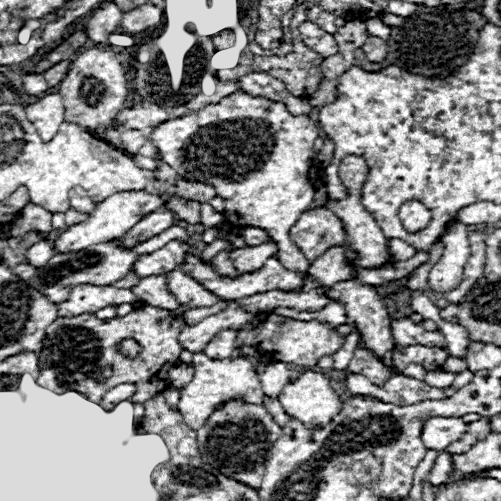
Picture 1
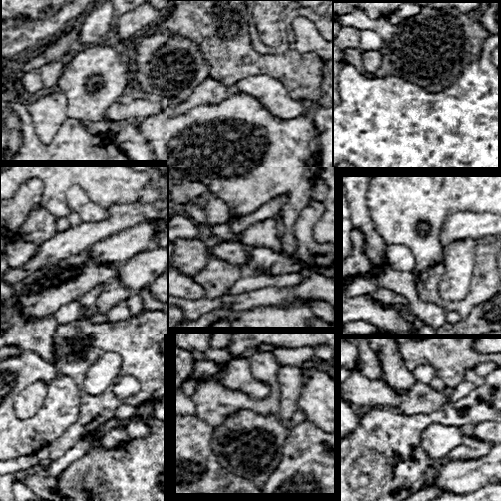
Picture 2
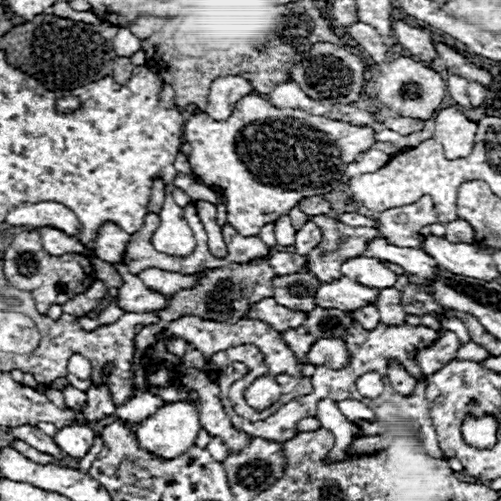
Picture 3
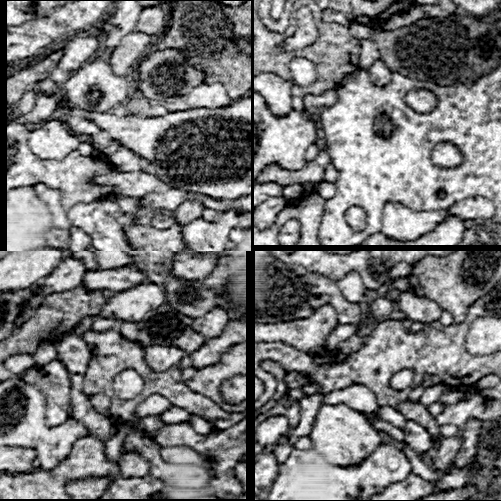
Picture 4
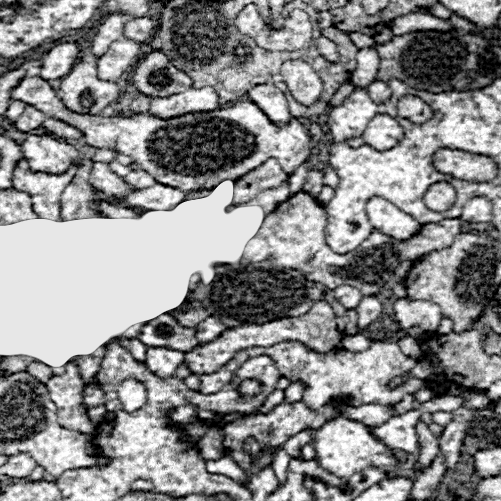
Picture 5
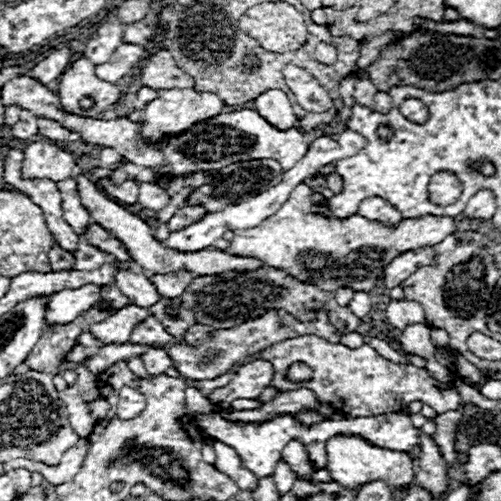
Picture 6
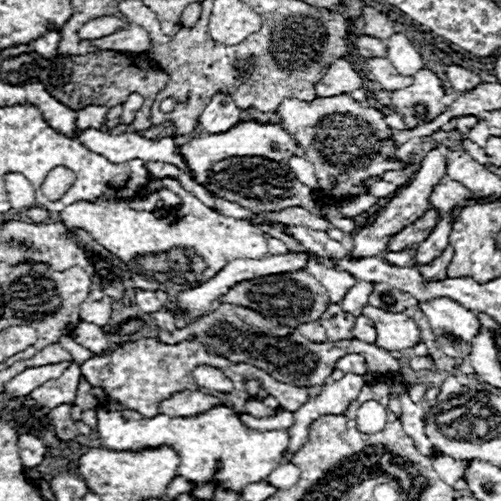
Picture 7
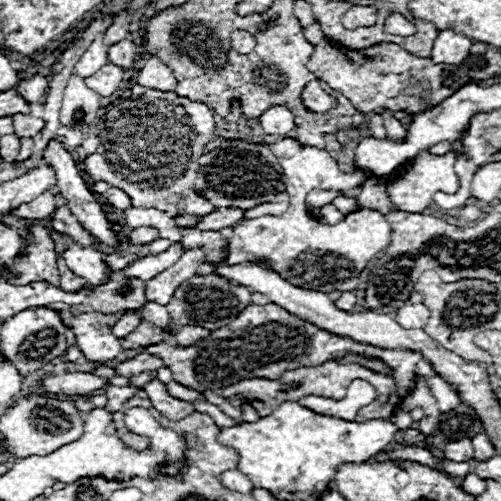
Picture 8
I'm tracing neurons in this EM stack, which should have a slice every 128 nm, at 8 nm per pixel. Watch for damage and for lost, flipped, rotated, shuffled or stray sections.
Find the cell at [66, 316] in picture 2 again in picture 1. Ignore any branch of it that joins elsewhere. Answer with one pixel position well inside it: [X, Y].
[85, 299]

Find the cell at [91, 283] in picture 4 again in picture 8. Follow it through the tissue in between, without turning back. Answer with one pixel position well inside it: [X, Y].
[32, 339]

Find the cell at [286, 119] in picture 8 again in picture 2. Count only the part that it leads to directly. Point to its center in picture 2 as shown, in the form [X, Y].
[272, 94]

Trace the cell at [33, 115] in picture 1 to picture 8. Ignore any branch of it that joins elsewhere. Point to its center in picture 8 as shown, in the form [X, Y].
[0, 199]

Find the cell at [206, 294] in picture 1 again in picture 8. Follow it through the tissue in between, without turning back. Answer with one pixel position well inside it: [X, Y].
[93, 332]

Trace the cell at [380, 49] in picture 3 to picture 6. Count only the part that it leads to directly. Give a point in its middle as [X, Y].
[124, 57]

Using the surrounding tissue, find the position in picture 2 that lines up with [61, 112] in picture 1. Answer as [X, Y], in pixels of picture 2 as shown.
[63, 104]

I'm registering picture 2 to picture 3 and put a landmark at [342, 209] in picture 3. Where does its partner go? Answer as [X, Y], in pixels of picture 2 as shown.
[157, 206]

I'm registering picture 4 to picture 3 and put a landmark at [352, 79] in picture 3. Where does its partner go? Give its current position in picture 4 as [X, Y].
[150, 78]

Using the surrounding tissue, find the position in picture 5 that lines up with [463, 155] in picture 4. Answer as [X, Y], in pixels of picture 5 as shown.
[460, 161]

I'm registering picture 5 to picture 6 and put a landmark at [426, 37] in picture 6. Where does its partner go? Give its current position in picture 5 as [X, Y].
[425, 40]

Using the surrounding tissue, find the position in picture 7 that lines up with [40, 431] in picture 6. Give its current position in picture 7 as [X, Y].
[464, 429]

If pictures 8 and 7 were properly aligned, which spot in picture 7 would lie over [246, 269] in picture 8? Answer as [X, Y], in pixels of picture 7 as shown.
[251, 267]

